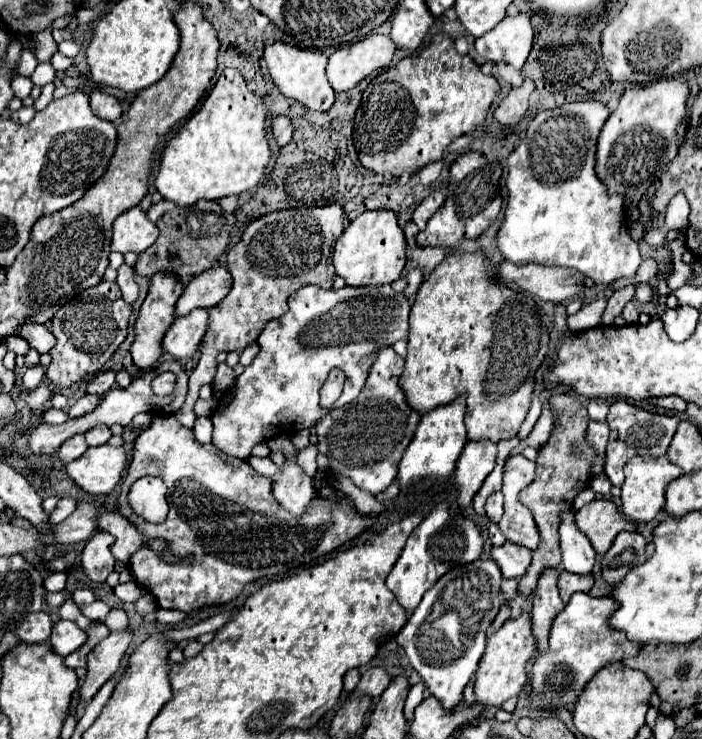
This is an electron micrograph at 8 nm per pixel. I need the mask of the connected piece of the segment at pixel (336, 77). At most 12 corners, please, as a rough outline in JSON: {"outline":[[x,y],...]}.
{"outline":[[387,35],[339,47],[327,65],[331,87],[353,89],[389,67],[397,45]]}

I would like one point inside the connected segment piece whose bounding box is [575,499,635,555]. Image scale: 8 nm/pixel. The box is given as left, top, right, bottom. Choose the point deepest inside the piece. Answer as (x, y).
(600, 521)

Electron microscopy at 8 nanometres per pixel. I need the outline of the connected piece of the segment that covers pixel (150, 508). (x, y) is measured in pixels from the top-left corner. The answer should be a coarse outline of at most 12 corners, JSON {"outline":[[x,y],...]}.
{"outline":[[159,477],[131,485],[129,505],[147,523],[167,519],[167,487]]}

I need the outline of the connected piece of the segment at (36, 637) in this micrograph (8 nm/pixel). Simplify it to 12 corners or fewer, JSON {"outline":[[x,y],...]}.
{"outline":[[49,613],[27,615],[17,635],[25,643],[49,641]]}

